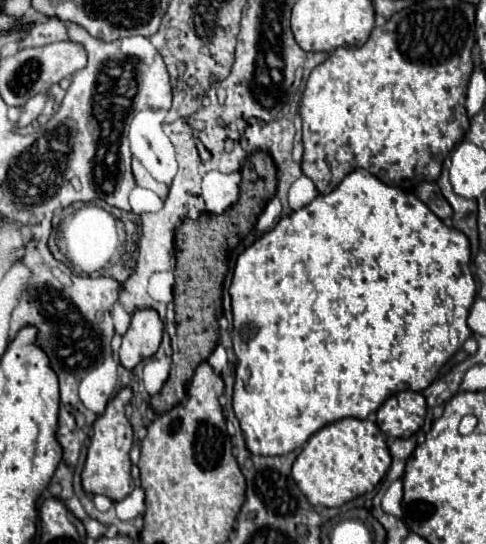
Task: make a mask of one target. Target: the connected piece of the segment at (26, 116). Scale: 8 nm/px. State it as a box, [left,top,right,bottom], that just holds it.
[17,94,47,128]

